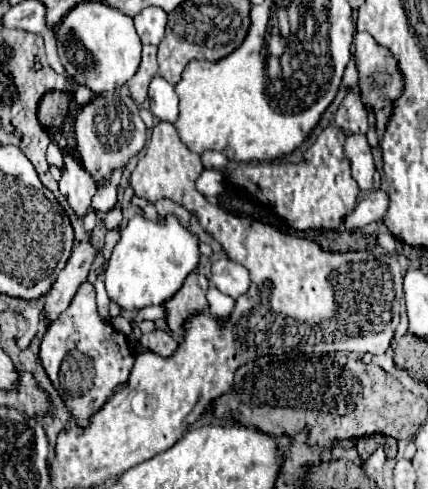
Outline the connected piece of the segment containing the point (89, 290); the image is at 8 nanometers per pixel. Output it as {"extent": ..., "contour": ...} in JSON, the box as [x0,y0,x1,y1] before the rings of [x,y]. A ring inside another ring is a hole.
{"extent":[39,283,135,427],"contour":[[[83,283],[67,311],[57,321],[49,323],[41,341],[39,357],[77,427],[89,425],[89,419],[107,403],[115,387],[129,379],[135,363],[127,339],[117,333],[109,321],[99,317],[93,283]]]}

